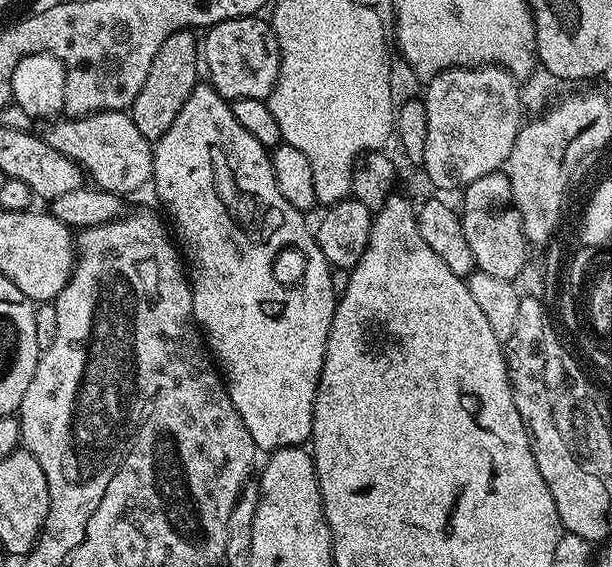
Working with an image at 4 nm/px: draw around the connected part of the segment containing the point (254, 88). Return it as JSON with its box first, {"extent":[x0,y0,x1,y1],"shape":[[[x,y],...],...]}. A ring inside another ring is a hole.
{"extent":[200,16,280,103],"shape":[[[261,16],[237,17],[210,26],[200,45],[200,57],[208,84],[228,103],[266,101],[274,89],[280,71],[278,40]]]}

